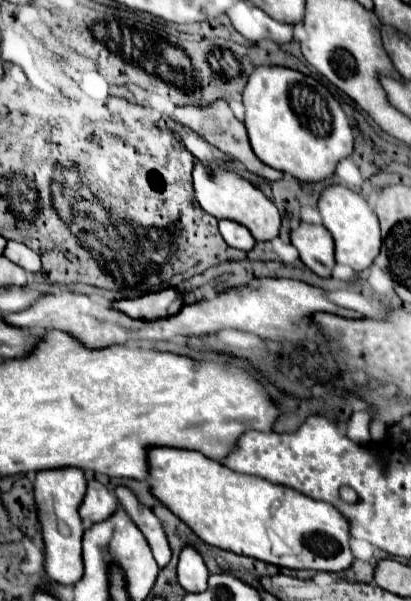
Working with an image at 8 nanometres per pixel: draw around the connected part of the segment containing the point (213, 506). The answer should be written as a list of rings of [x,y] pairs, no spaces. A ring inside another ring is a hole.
[[[151,448],[151,494],[165,504],[177,518],[181,518],[193,534],[197,534],[203,542],[263,560],[267,564],[275,564],[281,568],[309,568],[323,572],[341,572],[347,570],[353,562],[351,550],[347,546],[349,526],[347,520],[327,502],[313,500],[303,496],[301,492],[271,484],[259,476],[237,474],[223,464],[205,458],[195,450],[175,450],[175,448]]]

